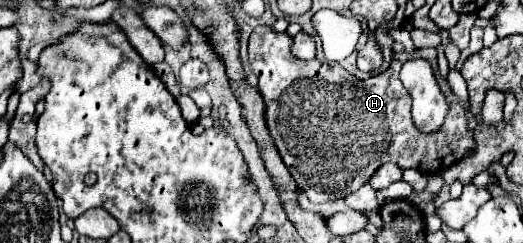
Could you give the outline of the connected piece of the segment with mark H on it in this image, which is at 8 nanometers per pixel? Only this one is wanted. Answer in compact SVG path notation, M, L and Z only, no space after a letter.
M256 27L250 35L248 55L254 73L258 75L258 91L266 103L266 123L268 131L288 167L292 177L296 179L298 187L308 195L312 203L324 203L332 199L344 199L362 185L370 181L370 177L384 165L386 161L398 163L404 169L416 169L424 175L436 175L446 167L454 165L456 161L468 157L476 149L476 141L472 131L468 129L466 109L462 107L460 99L452 93L447 78L441 76L435 69L435 76L441 91L450 97L450 113L442 125L442 131L432 133L426 137L414 129L411 116L412 99L400 82L400 63L408 60L412 53L394 52L392 63L386 73L370 77L370 81L360 81L352 77L342 67L324 65L318 59L302 61L292 55L292 37L288 33L274 33L270 27Z

